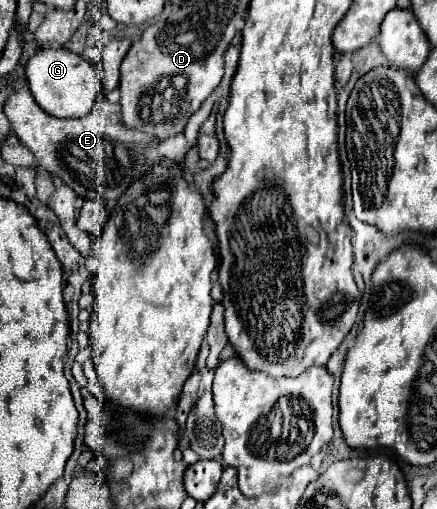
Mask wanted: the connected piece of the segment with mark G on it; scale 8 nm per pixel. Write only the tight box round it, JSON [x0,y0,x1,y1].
[26,48,100,118]

